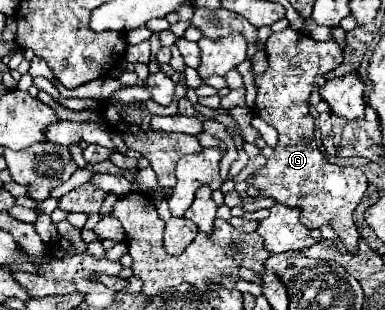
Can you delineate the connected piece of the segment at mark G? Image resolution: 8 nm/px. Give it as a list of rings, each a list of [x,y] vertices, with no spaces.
[[[291,28],[281,34],[271,34],[265,52],[269,68],[255,78],[259,88],[255,114],[279,132],[279,142],[273,148],[272,158],[263,168],[253,172],[247,182],[263,196],[277,200],[279,204],[299,208],[303,212],[303,224],[309,230],[325,224],[331,226],[347,252],[357,254],[359,234],[353,222],[353,212],[367,190],[367,176],[361,168],[341,168],[323,158],[313,140],[313,118],[309,114],[309,96],[315,88],[317,76],[335,70],[343,62],[343,52],[335,40],[315,42]]]

